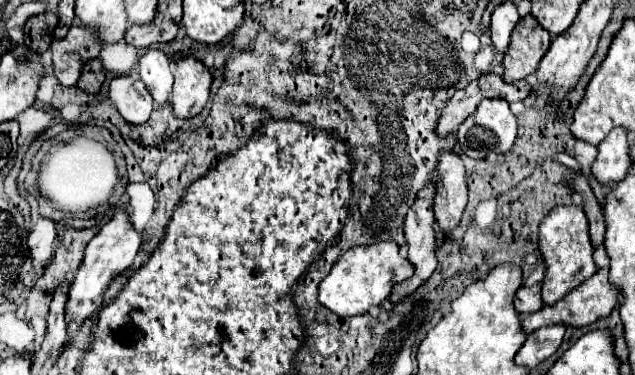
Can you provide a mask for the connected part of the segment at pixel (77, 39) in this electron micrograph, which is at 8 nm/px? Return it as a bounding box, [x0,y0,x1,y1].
[53,26,99,86]

